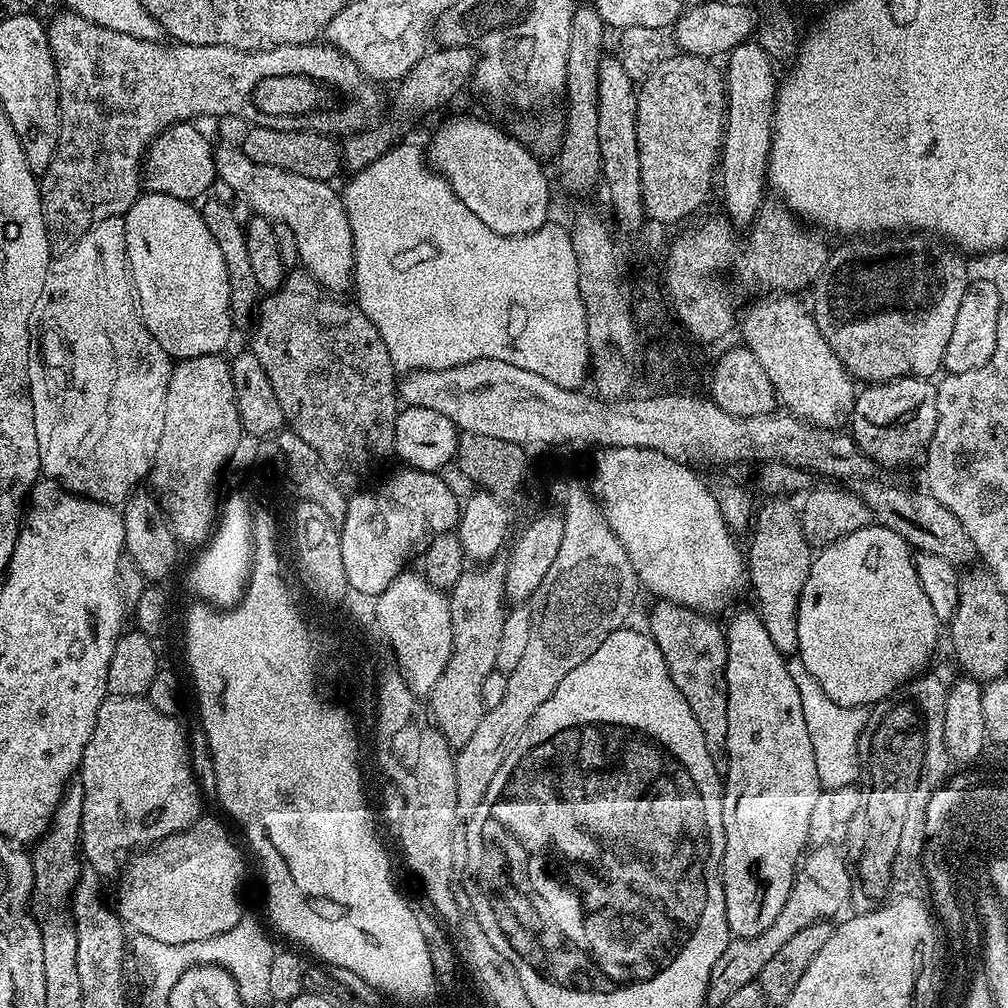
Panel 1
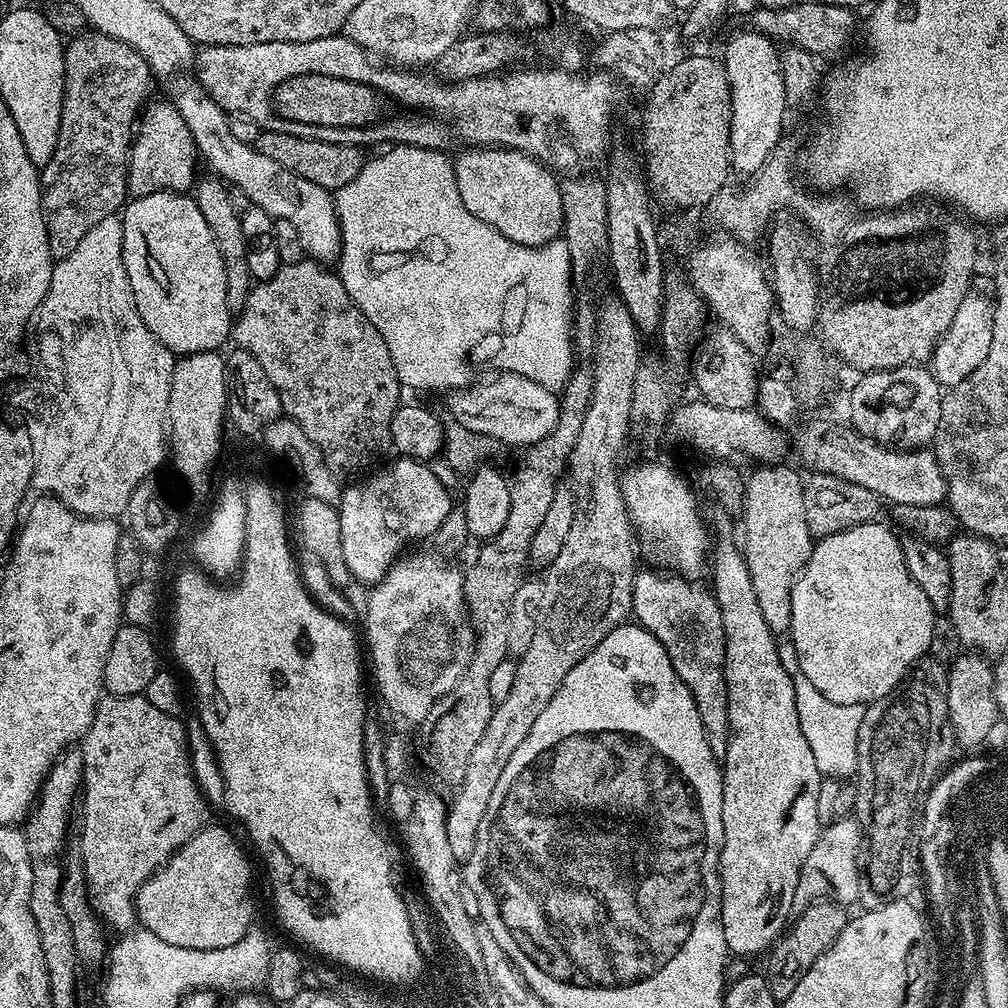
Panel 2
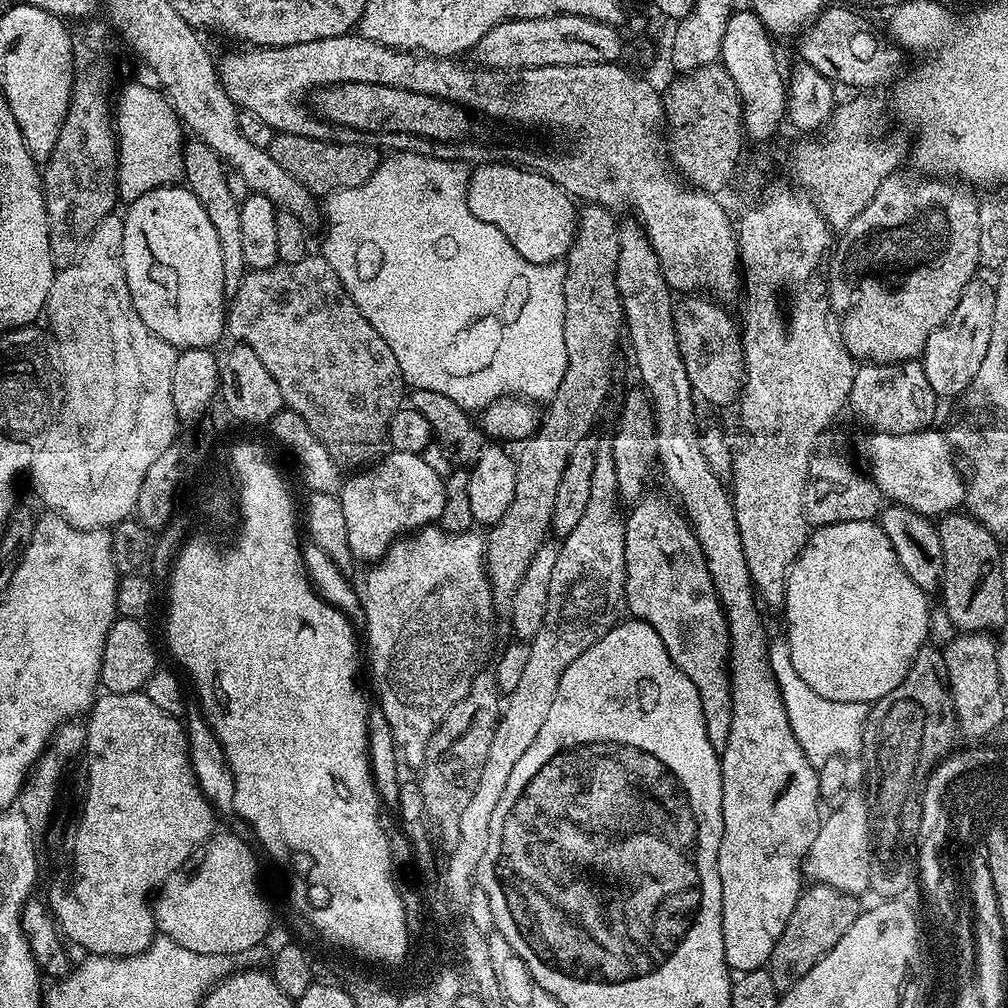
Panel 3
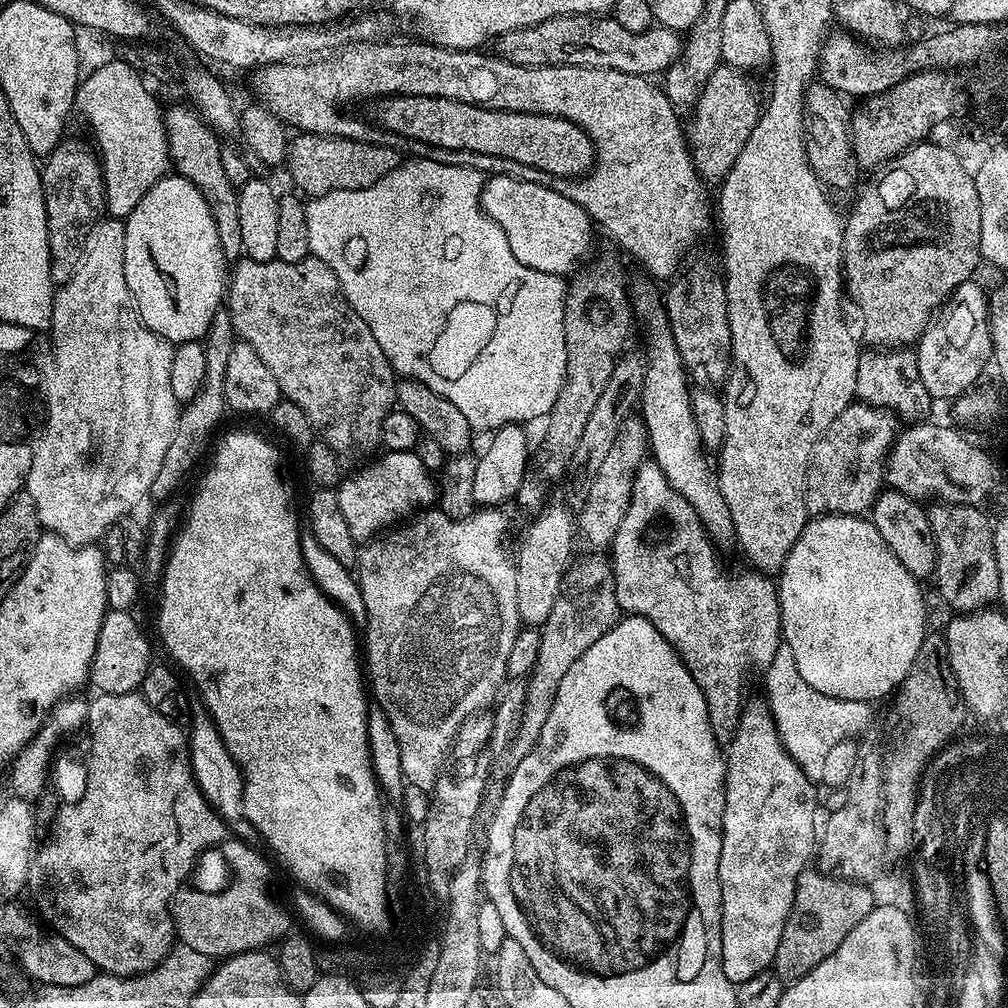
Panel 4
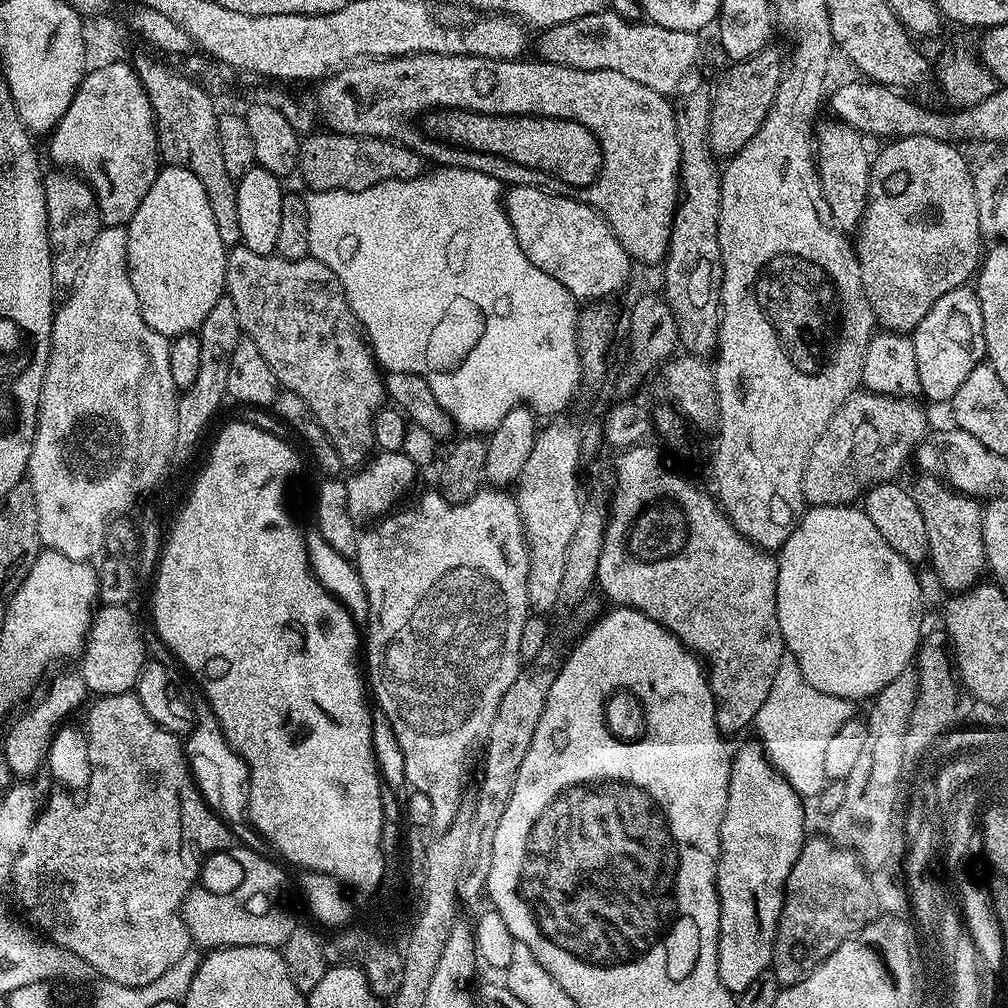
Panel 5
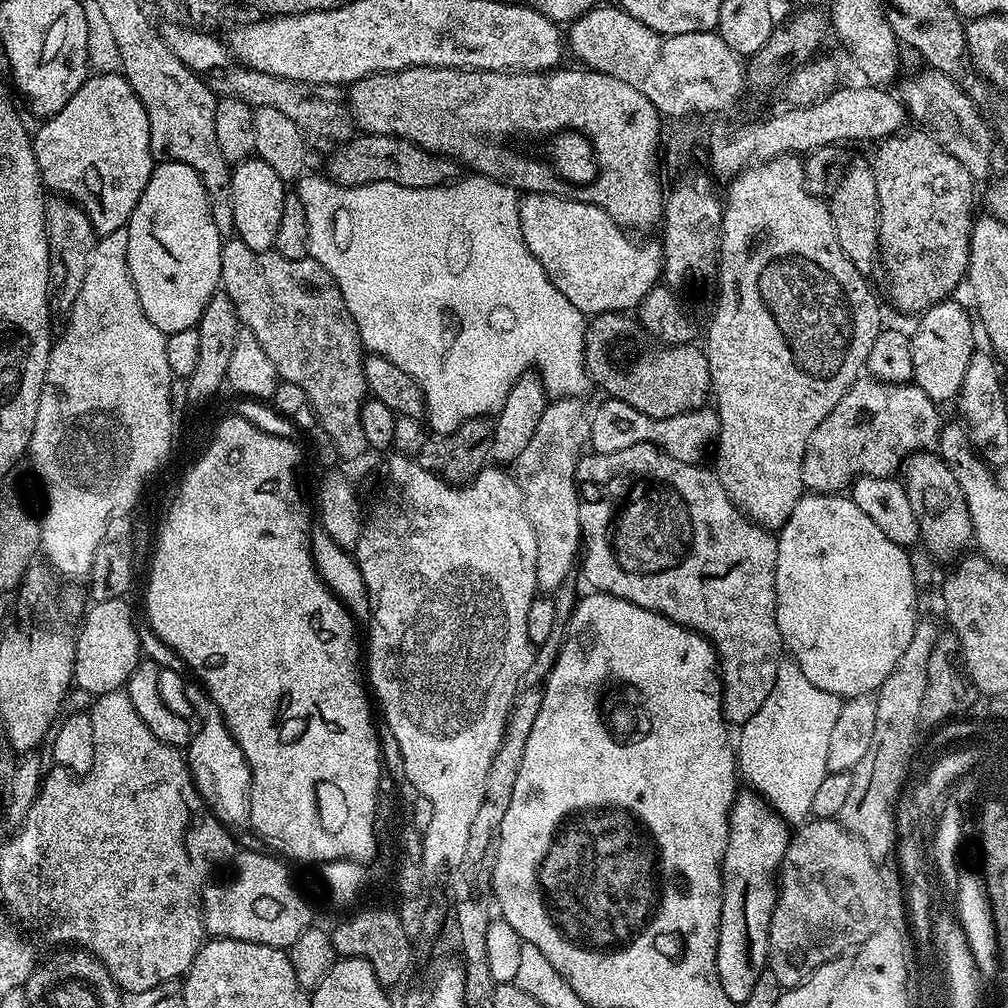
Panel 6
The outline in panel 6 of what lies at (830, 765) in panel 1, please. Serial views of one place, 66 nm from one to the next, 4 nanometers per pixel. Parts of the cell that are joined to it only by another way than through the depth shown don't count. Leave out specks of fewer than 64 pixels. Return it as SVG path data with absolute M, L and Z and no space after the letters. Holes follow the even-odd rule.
M785 658L778 666L778 678L774 678L774 686L758 709L758 714L750 718L740 729L738 736L738 772L749 780L751 787L771 807L781 820L792 826L799 826L812 816L812 803L818 786L822 786L822 778L829 774L826 766L826 750L830 750L830 729L838 718L841 697L830 694L826 690L818 690L806 674L797 666L795 660Z

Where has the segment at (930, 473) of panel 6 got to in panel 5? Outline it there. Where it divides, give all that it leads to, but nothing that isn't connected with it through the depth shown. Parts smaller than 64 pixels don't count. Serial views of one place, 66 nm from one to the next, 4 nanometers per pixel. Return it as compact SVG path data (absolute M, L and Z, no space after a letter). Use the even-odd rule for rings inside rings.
M927 474L919 477L921 480L916 485L911 485L910 491L914 502L918 502L918 510L922 510L922 518L926 521L926 542L928 543L928 560L930 567L937 572L941 579L945 593L959 594L973 588L974 585L981 583L983 572L988 568L986 558L986 546L982 538L982 504L979 499L965 496L962 492L957 492L955 488L945 484L936 476Z

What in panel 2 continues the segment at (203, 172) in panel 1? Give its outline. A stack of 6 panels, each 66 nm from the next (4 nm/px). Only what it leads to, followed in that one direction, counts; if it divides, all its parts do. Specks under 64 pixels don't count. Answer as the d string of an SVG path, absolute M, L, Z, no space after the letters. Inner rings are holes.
M167 99L164 100L158 100L156 102L154 100L152 103L149 103L147 107L143 109L142 115L139 117L138 127L134 132L132 152L128 155L129 197L135 198L163 191L187 193L198 179L198 171L196 172L198 153L194 138L190 134L190 126L186 126L182 114L178 114L176 105L169 102Z

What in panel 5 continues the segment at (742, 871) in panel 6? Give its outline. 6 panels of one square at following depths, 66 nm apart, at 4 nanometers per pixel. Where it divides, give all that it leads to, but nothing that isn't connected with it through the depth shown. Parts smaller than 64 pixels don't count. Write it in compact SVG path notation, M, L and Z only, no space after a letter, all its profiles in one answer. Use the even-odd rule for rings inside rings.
M759 743L744 744L740 749L735 749L730 770L730 786L726 798L726 810L720 827L720 857L718 858L718 870L716 871L716 893L720 899L720 937L718 938L718 978L722 978L722 986L733 994L739 994L754 982L763 972L769 971L772 962L772 940L776 936L776 923L780 921L780 911L784 905L784 879L790 874L794 862L798 862L798 854L802 850L806 833L804 833L804 804L805 801L790 786L764 753Z

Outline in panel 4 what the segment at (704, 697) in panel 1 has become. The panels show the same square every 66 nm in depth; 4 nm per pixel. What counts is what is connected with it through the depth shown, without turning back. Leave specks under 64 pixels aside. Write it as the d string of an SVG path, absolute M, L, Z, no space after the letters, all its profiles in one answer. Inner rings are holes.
M651 458L645 459L636 470L630 506L622 524L613 534L611 552L610 563L618 606L625 613L646 618L656 627L658 634L672 644L706 698L714 738L721 746L731 744L744 713L744 687L748 684L748 672L755 668L768 668L782 643L777 581L771 575L755 570L731 576L720 565L721 553L702 526L698 514L694 514L694 506L690 506L690 502L686 502L686 498L682 498L682 494L678 494L670 482L666 482L662 470Z

